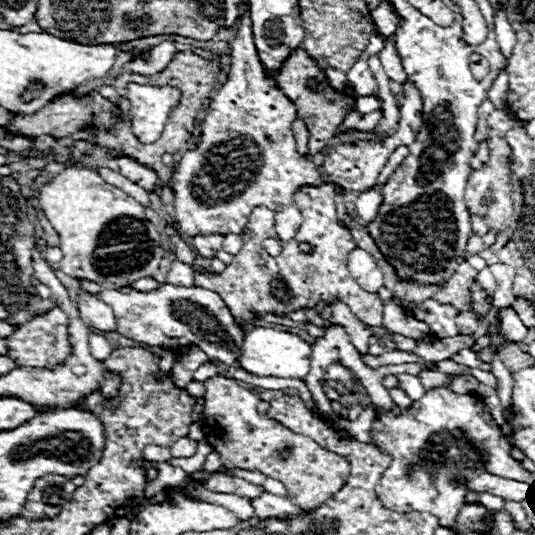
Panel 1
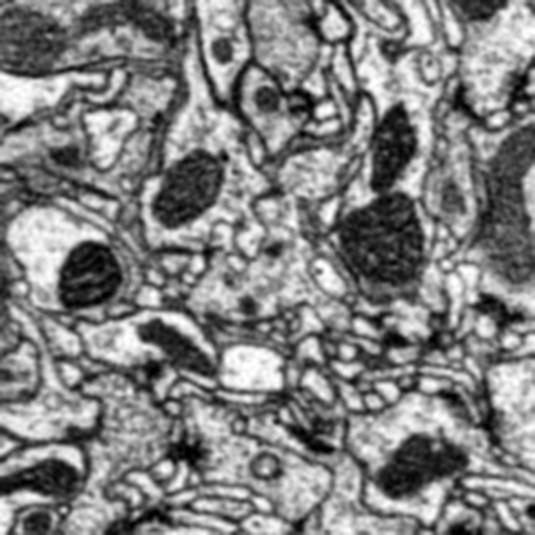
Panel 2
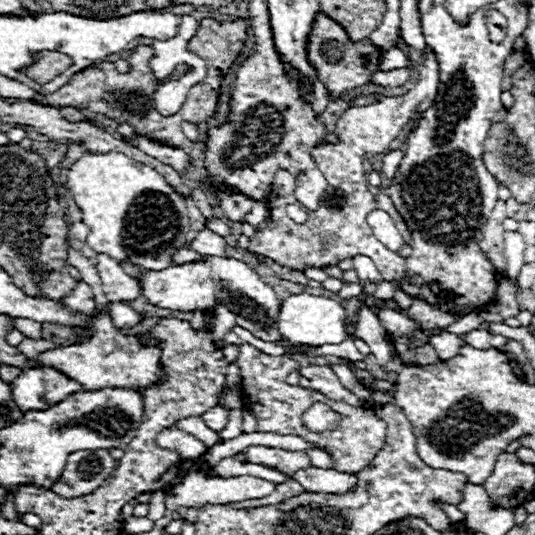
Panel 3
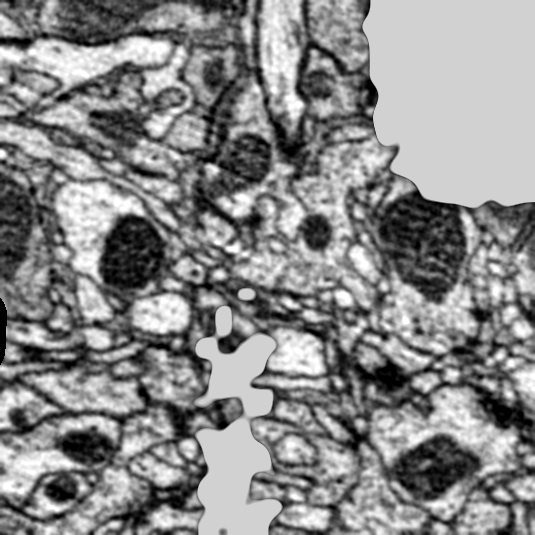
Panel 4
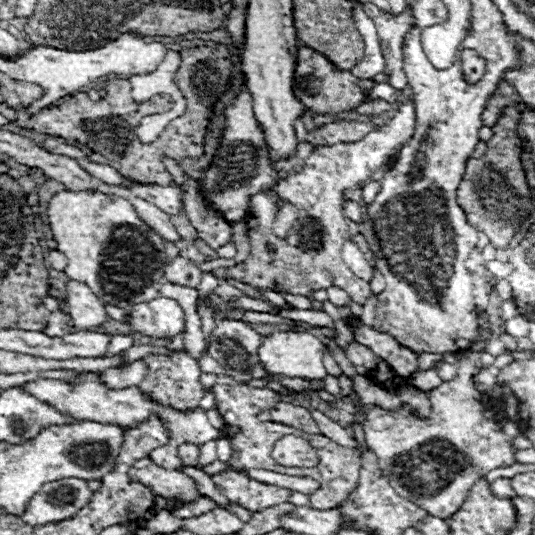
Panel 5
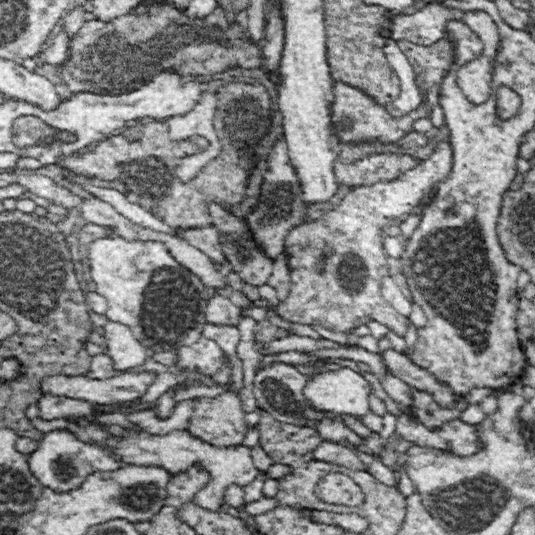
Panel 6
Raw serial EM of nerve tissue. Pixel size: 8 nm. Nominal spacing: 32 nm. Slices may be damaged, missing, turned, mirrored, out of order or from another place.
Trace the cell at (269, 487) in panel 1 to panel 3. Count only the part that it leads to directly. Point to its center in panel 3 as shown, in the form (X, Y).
(318, 458)

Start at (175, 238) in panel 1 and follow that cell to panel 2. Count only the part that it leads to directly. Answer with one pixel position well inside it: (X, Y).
(151, 275)

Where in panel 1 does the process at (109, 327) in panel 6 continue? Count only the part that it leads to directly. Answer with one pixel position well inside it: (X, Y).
(97, 315)

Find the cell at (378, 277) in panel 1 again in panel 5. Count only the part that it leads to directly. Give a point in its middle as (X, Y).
(355, 259)

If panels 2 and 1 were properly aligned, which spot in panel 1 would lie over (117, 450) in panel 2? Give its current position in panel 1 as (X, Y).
(138, 424)

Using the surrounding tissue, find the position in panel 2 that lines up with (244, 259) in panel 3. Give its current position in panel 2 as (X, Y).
(185, 310)

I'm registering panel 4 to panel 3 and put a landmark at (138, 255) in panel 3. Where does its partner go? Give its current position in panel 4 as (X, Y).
(118, 280)

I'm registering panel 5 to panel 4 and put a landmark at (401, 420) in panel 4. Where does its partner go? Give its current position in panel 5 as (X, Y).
(399, 419)

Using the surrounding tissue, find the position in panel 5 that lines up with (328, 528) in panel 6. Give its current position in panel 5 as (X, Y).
(282, 490)

